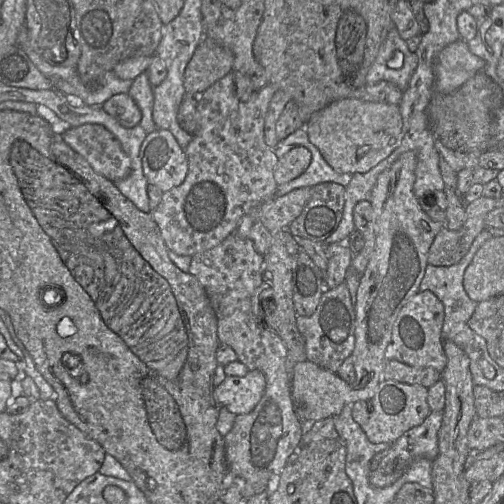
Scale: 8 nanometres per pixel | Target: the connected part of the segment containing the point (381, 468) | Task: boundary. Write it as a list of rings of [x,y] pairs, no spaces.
[[[431,411],[422,424],[406,431],[390,446],[376,454],[369,467],[369,482],[371,485],[383,488],[396,482],[417,459],[425,458],[434,461],[438,455],[438,432],[443,419],[443,412]]]

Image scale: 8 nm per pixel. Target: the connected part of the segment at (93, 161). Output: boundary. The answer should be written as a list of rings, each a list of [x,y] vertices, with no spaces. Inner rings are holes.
[[[84,124],[68,128],[63,140],[80,154],[95,172],[111,180],[120,181],[131,172],[131,161],[120,141],[99,124]]]

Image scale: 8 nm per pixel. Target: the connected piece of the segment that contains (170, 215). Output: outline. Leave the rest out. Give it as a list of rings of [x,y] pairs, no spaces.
[[[232,71],[198,96],[198,130],[185,149],[187,176],[182,184],[165,192],[158,207],[152,211],[170,251],[192,257],[217,246],[237,230],[240,220],[252,207],[259,207],[275,197],[278,184],[274,179],[274,167],[278,157],[274,149],[265,143],[264,125],[270,101],[277,90],[275,86],[267,84],[253,92],[248,101],[241,101],[236,95]]]

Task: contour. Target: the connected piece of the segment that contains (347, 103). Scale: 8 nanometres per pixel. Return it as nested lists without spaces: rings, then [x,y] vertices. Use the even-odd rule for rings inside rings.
[[[344,98],[315,112],[305,125],[309,141],[340,173],[364,173],[387,158],[401,143],[403,120],[399,105]]]

